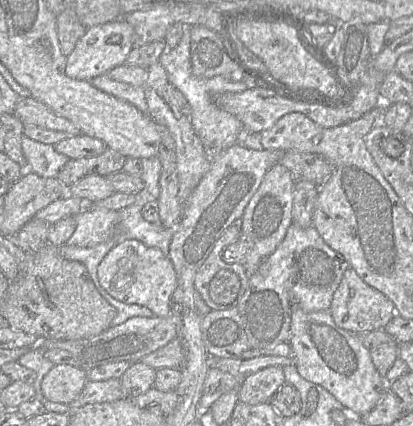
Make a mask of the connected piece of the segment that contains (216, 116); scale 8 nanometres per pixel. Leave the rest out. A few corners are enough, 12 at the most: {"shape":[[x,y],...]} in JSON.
{"shape":[[191,28],[159,59],[191,106],[190,121],[209,157],[241,139],[243,124],[214,97],[248,89],[223,76],[198,78]]}

